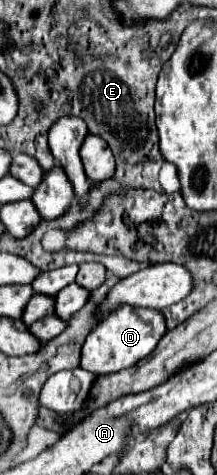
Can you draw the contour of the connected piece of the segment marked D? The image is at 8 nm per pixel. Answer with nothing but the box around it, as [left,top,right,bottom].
[80,310,166,376]

